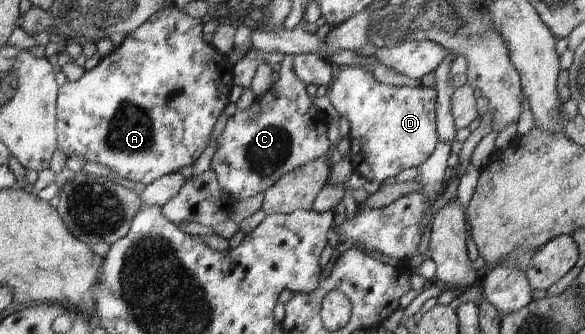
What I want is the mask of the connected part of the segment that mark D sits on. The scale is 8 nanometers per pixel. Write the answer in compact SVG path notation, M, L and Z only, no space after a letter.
M348 66L341 67L341 70L335 73L334 80L330 83L328 87L327 96L330 99L333 107L336 109L336 111L338 111L339 117L346 117L346 119L348 119L348 123L350 123L350 132L348 138L351 145L351 154L349 155L349 159L352 162L352 167L354 167L353 171L364 177L366 181L372 181L372 183L382 184L384 183L384 181L386 181L386 179L390 179L390 177L396 177L396 175L398 175L400 171L406 171L409 169L420 167L420 165L422 165L422 163L424 163L424 161L426 161L426 159L428 159L428 157L430 157L430 155L434 153L434 149L438 141L438 135L436 135L435 118L435 88L423 86L422 84L416 87L383 84L376 81L374 75L371 72L371 68L365 68L361 66Z

